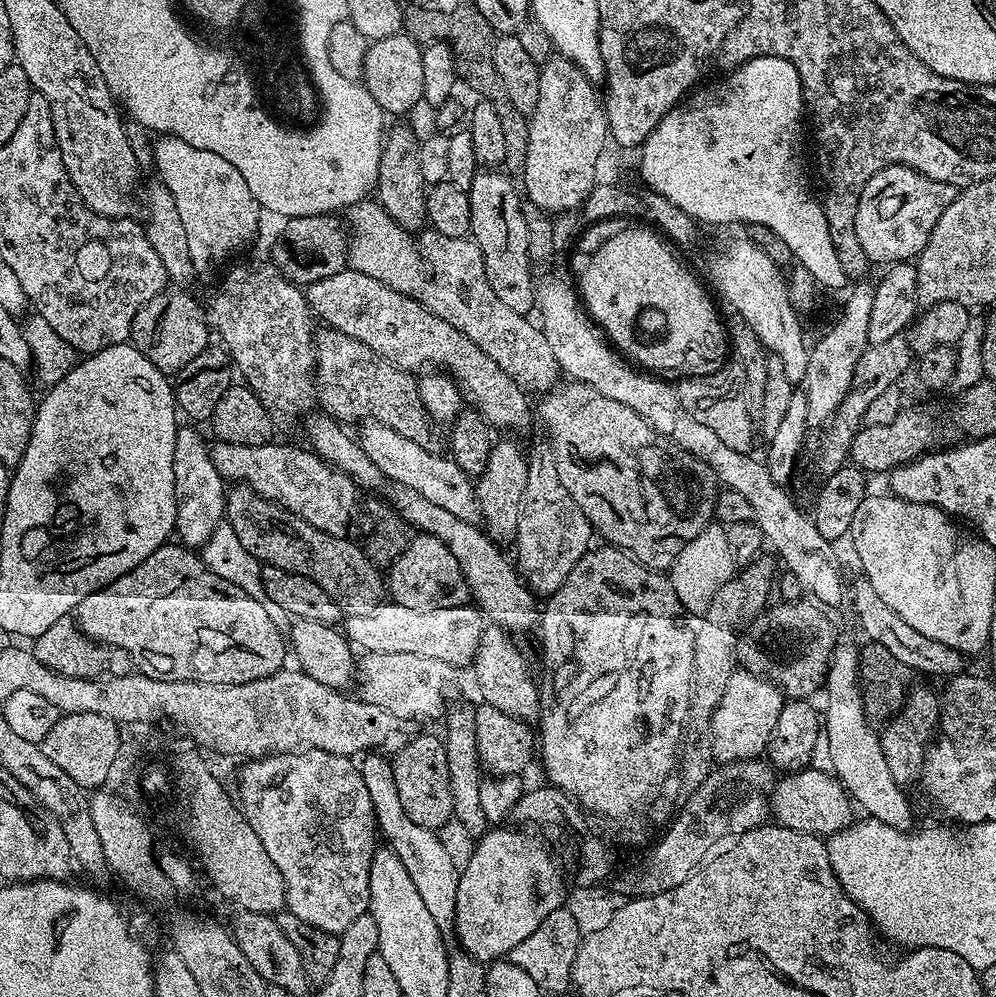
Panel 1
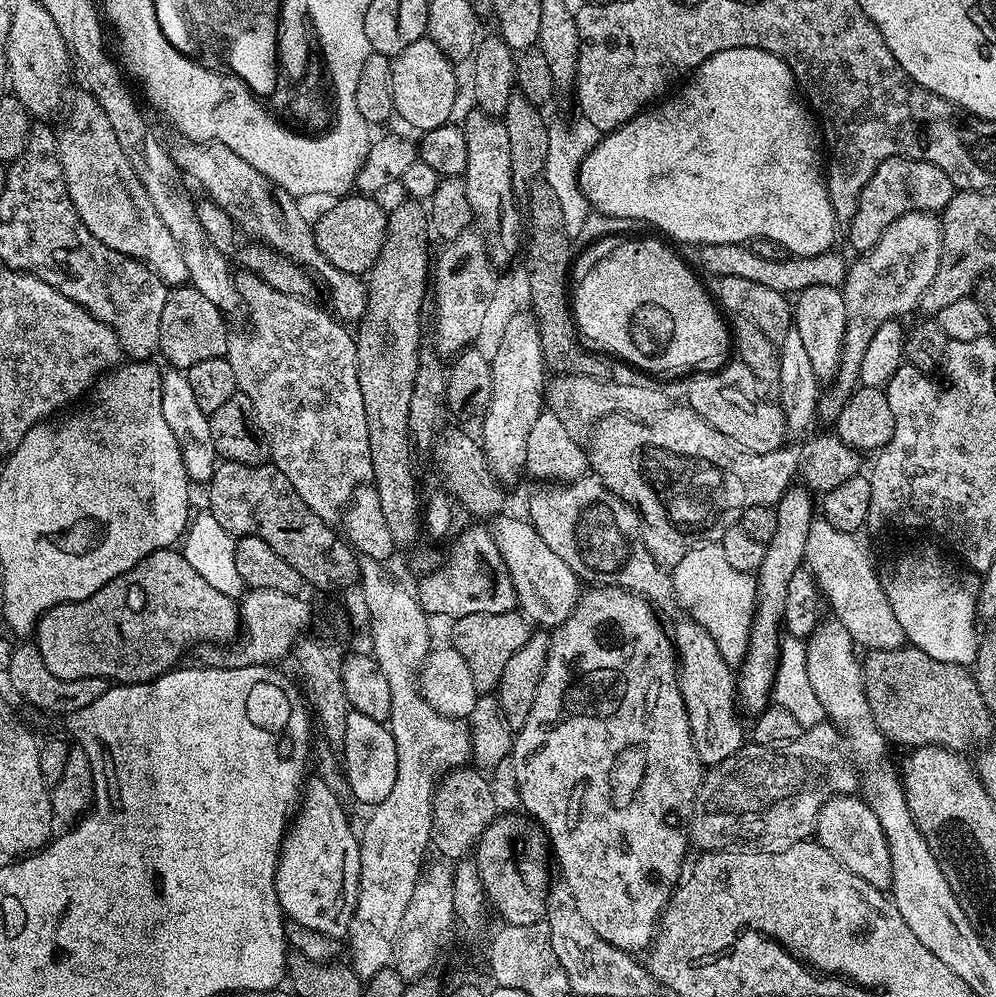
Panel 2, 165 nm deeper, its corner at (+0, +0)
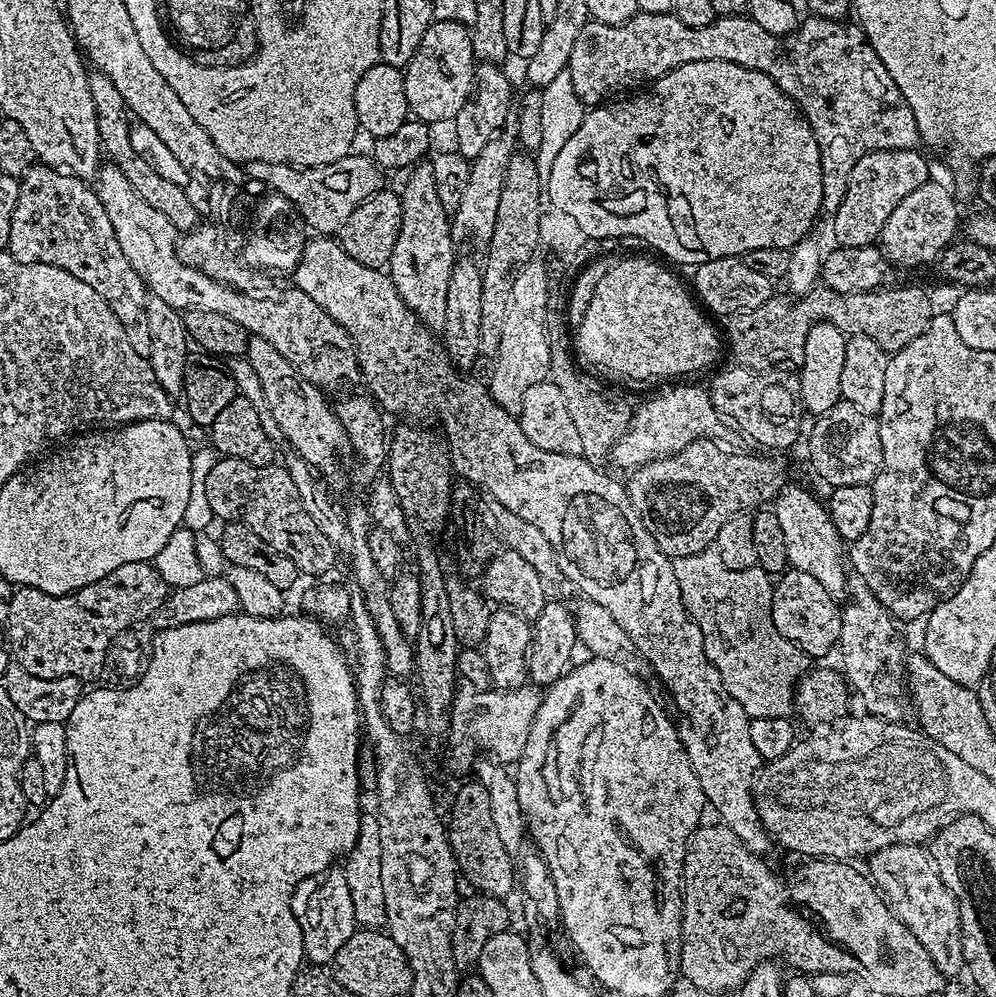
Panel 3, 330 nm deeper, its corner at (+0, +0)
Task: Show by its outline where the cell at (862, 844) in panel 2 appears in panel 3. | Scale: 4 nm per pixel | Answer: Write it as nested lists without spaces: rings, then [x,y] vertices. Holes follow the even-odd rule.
[[[895,844],[884,847],[869,857],[869,879],[876,886],[876,891],[888,901],[888,907],[922,942],[926,954],[938,966],[945,978],[952,978],[965,971],[964,931],[960,925],[958,902],[950,890],[946,890],[946,882],[932,863],[929,853],[917,844]]]

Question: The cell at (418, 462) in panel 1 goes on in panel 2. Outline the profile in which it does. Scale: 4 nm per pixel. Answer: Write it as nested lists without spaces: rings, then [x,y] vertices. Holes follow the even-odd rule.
[[[501,514],[491,521],[490,531],[494,538],[494,546],[498,546],[498,554],[502,554],[502,562],[506,562],[506,570],[510,570],[510,578],[514,582],[516,603],[525,620],[544,630],[555,630],[574,610],[580,601],[582,581],[579,576],[542,542],[542,534],[527,519],[519,520],[516,516]]]

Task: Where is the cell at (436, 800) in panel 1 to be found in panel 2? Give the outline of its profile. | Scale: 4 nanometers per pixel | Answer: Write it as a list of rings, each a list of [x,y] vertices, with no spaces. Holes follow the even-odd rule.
[[[472,766],[454,768],[436,786],[436,796],[432,800],[430,844],[445,856],[441,856],[445,861],[457,862],[464,857],[471,857],[490,822],[497,819],[496,796],[483,775],[487,776]]]

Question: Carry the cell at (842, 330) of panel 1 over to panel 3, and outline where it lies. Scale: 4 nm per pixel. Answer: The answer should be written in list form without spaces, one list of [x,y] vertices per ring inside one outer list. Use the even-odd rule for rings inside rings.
[[[929,182],[918,186],[914,194],[904,199],[886,218],[886,226],[880,232],[879,243],[889,261],[900,268],[924,268],[927,264],[935,265],[944,253],[947,244],[957,239],[962,228],[960,208],[956,205],[957,197],[944,184]]]

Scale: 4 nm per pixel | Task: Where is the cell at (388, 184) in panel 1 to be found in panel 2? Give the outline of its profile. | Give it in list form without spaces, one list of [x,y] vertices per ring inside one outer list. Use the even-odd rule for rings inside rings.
[[[407,202],[400,204],[396,209],[388,212],[388,229],[386,238],[382,242],[382,250],[374,262],[372,269],[366,273],[366,287],[368,290],[368,301],[364,307],[364,317],[358,321],[355,329],[356,353],[358,354],[358,390],[362,390],[362,406],[366,406],[366,430],[370,438],[370,462],[372,463],[371,483],[378,490],[378,498],[382,505],[382,515],[386,521],[386,527],[390,529],[390,538],[394,538],[397,549],[411,549],[416,543],[415,540],[422,536],[422,496],[416,493],[416,478],[412,474],[412,460],[408,457],[408,444],[410,445],[410,433],[408,430],[408,415],[410,414],[410,398],[414,394],[414,374],[417,373],[418,358],[422,351],[420,345],[420,319],[424,316],[424,295],[430,292],[430,256],[428,260],[428,236],[430,237],[430,220],[419,203]]]

